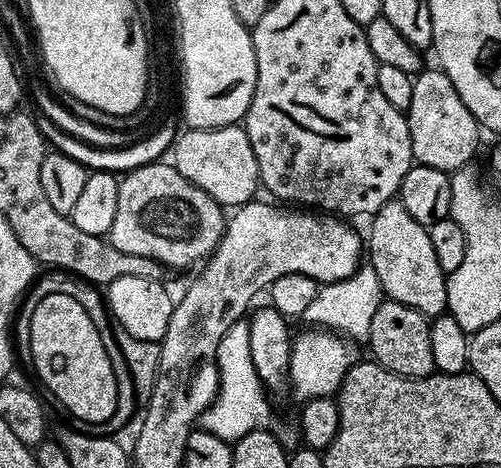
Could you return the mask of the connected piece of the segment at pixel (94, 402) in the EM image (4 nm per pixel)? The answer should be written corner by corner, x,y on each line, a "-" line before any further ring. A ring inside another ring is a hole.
51,295
51,299
46,299
39,306
38,313
30,312
34,317
35,323
25,323
25,333
27,339
31,342
31,359
35,362
35,371
39,374
39,379
45,386
51,390
53,398
59,402
58,406
62,409
75,411
75,415
83,415
83,419
107,419
107,415
111,415
111,407
115,407
115,378
113,373
116,371
116,364
111,364
111,355
107,352
107,339
102,339
100,335
95,335
95,327
91,327
91,322
87,320
87,315
83,315
83,311
79,311
79,303
71,303
71,299
65,298
64,295

